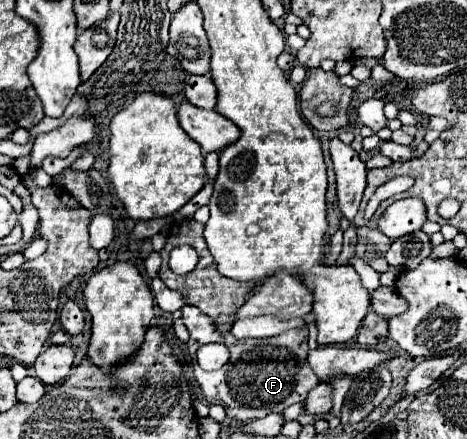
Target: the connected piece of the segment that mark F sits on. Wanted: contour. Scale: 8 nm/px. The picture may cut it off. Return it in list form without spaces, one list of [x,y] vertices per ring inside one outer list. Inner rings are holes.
[[[185,306],[183,308],[183,324],[191,334],[191,356],[195,356],[197,348],[209,342],[221,342],[229,348],[229,362],[217,372],[207,372],[193,362],[195,378],[207,398],[209,404],[219,404],[225,408],[227,416],[237,422],[253,422],[271,412],[283,412],[295,402],[303,402],[307,398],[307,390],[315,388],[319,380],[307,362],[307,330],[289,330],[287,334],[279,334],[275,338],[249,338],[237,340],[231,332],[221,334],[211,318],[207,318],[199,308]]]

